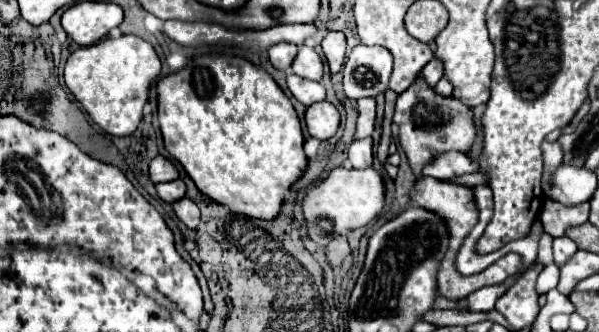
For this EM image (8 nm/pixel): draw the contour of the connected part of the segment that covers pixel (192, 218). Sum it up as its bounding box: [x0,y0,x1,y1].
[173,197,199,229]

